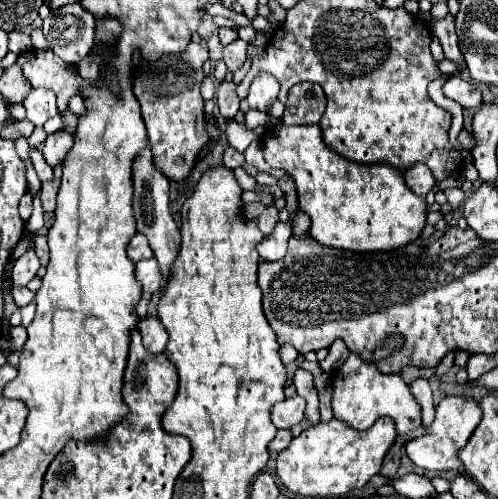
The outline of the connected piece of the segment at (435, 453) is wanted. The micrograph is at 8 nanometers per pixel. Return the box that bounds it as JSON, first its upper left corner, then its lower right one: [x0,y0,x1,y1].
[405,397,481,471]

